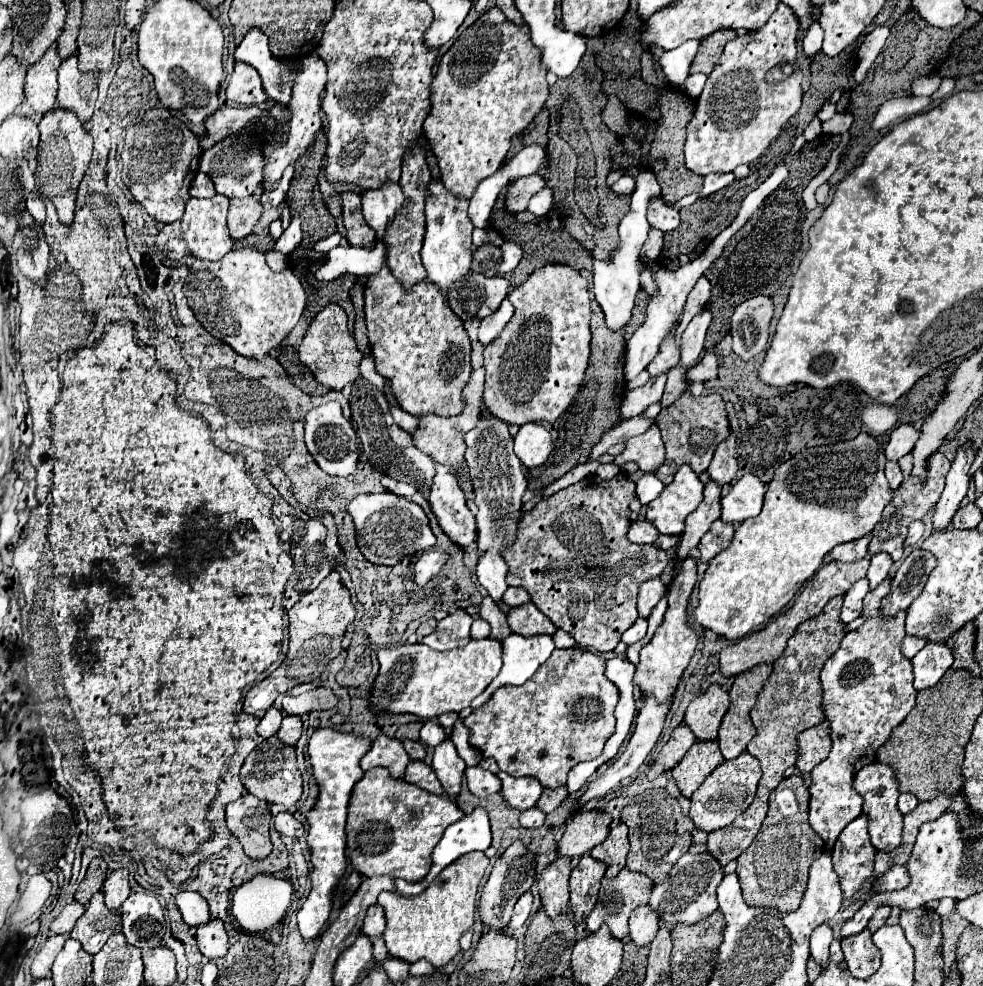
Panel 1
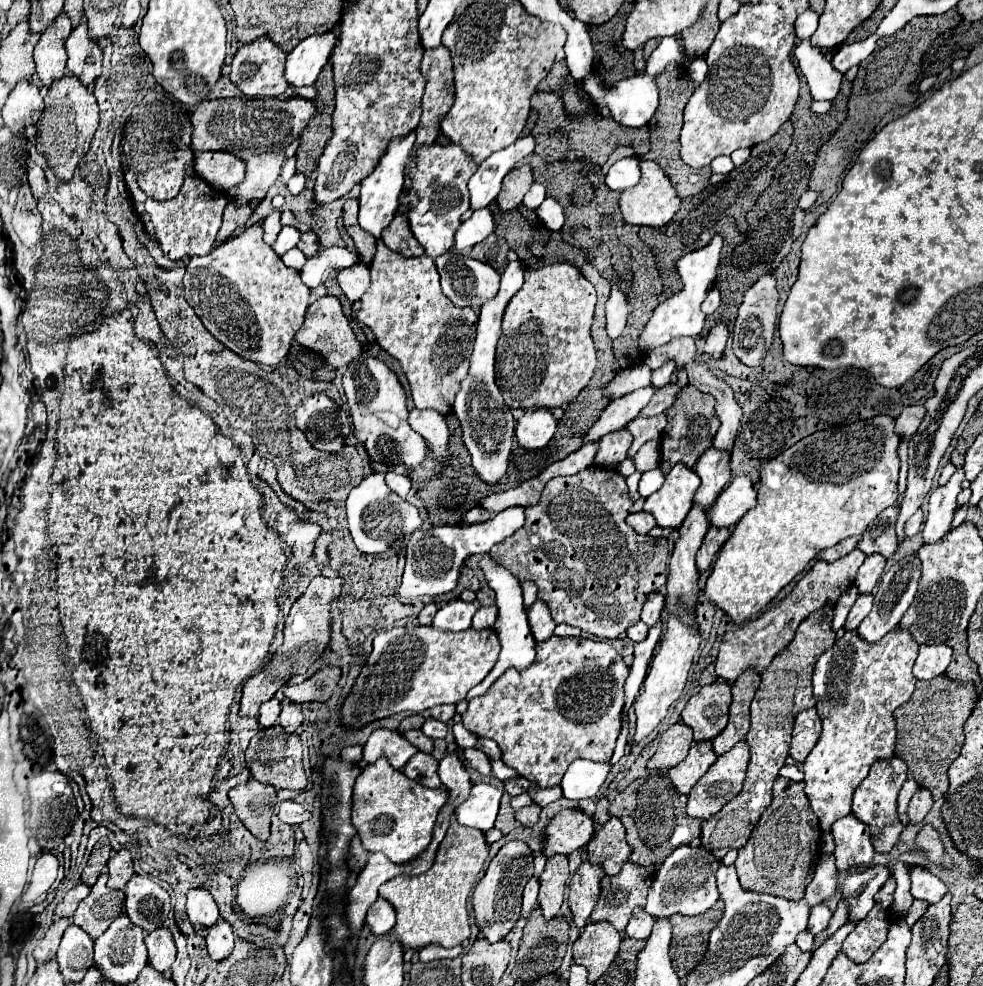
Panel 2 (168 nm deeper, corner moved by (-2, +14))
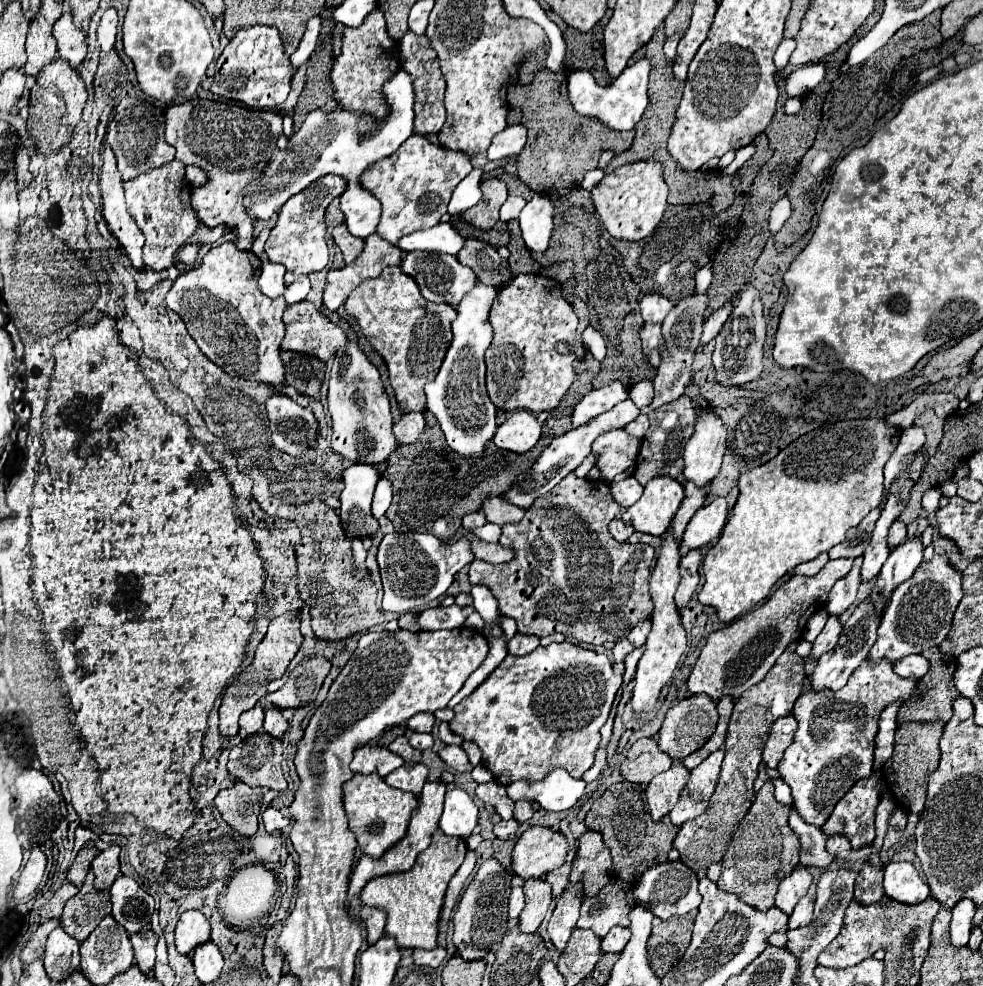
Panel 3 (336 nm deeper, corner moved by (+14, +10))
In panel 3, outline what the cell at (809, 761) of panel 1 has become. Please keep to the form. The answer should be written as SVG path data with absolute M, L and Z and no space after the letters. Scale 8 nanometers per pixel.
M792 714L776 720L776 724L772 726L770 736L766 740L766 746L764 746L764 762L766 762L768 768L774 770L778 766L784 750L792 744L796 728L798 728L798 722Z

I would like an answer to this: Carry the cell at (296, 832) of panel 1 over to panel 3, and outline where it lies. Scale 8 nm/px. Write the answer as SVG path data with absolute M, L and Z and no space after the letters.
M270 806L270 808L262 814L262 822L264 822L266 832L276 832L276 830L284 830L284 828L288 828L290 818L284 816L280 810L276 810L276 808Z

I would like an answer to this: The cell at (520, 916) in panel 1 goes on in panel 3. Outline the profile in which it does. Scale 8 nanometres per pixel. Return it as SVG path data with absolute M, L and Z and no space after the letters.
M520 886L512 888L512 894L510 894L510 904L508 904L508 910L510 910L510 920L508 920L508 926L516 926L518 924L518 916L524 908L524 892Z

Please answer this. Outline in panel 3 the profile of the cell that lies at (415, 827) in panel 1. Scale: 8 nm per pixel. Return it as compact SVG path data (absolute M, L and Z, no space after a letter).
M376 772L366 776L354 774L354 778L348 780L342 788L344 788L344 810L348 818L348 828L356 834L358 848L372 858L380 858L406 836L410 816L420 806L418 796L388 786L384 778L378 776Z

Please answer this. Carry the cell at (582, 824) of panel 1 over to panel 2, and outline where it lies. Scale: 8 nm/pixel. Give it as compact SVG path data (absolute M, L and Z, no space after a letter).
M562 810L558 812L548 826L544 828L544 856L556 854L572 854L588 844L590 836L594 834L594 822L580 810Z

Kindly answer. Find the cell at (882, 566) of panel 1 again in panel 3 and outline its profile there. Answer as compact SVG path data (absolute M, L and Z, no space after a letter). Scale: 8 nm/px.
M856 558L852 570L848 572L848 576L840 578L840 582L834 584L834 588L828 596L828 602L826 602L828 614L842 614L854 602L856 592L860 588L860 562L862 560Z

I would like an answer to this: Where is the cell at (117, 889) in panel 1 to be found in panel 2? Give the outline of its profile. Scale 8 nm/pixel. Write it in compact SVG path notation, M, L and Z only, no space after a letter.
M122 848L120 852L112 854L112 858L108 860L108 870L110 870L110 878L108 878L108 886L118 890L124 888L126 882L132 878L134 868L132 868L132 858L130 858L130 850Z

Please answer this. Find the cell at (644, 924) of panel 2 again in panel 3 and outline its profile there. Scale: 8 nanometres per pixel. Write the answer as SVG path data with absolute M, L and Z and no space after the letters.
M614 926L604 938L602 938L602 952L622 952L624 946L630 940L630 928Z

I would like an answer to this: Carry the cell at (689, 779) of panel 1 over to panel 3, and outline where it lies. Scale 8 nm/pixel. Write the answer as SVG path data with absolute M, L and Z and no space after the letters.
M676 760L670 770L652 778L652 782L646 786L646 796L654 820L660 820L676 806L678 796L686 786L688 778L690 778L690 770L684 766L682 760Z

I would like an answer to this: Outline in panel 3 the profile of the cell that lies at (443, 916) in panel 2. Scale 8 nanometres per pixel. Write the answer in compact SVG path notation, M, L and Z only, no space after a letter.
M438 830L432 836L432 844L418 854L412 870L402 874L378 876L364 886L360 900L366 906L380 908L386 912L386 934L392 936L398 948L422 948L434 950L438 948L438 932L440 932L440 914L444 906L444 894L450 878L460 868L468 848L462 838L446 836Z

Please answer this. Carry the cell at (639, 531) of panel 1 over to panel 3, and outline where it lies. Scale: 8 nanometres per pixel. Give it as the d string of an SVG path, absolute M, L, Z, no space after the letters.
M616 518L616 520L612 520L612 522L610 522L610 534L612 534L618 542L626 542L626 540L628 540L628 536L630 536L630 534L634 534L634 528L632 528L632 526L628 526L626 522L622 522L620 518Z

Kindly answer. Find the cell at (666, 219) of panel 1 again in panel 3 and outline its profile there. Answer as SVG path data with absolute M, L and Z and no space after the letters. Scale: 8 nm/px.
M642 160L636 164L626 164L610 174L592 190L592 200L596 212L600 214L606 230L618 240L642 240L650 236L662 220L668 206L666 202L668 186L662 178L662 166L652 160Z

